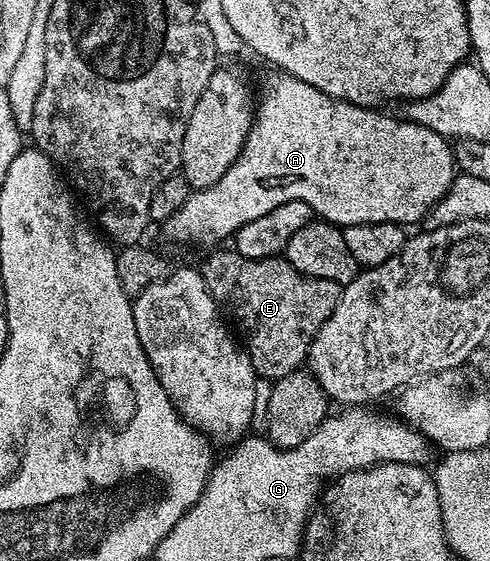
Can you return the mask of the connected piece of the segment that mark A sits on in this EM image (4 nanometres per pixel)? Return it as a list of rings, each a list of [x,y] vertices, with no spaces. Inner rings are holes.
[[[272,70],[269,73],[269,76],[261,82],[260,88],[258,84],[258,99],[254,104],[254,123],[234,166],[230,166],[230,170],[226,170],[226,174],[222,174],[222,178],[218,178],[218,182],[214,182],[214,186],[190,192],[186,202],[183,202],[182,206],[178,207],[178,210],[162,223],[166,239],[173,240],[176,244],[212,244],[215,240],[226,239],[227,236],[229,239],[235,237],[238,229],[246,226],[246,222],[254,222],[254,218],[262,218],[262,214],[270,214],[270,210],[274,210],[274,206],[282,206],[282,202],[294,202],[295,200],[306,202],[319,219],[337,226],[377,224],[378,222],[409,226],[408,224],[414,223],[415,220],[416,223],[423,221],[424,217],[428,215],[428,211],[450,190],[452,181],[458,175],[458,169],[454,159],[453,145],[445,137],[426,126],[413,124],[410,120],[403,118],[395,120],[392,116],[383,116],[383,111],[342,102],[338,98],[330,98],[330,94],[322,94],[322,90],[318,90],[318,86],[310,86],[310,82],[302,82],[302,78],[294,78],[288,72]]]

